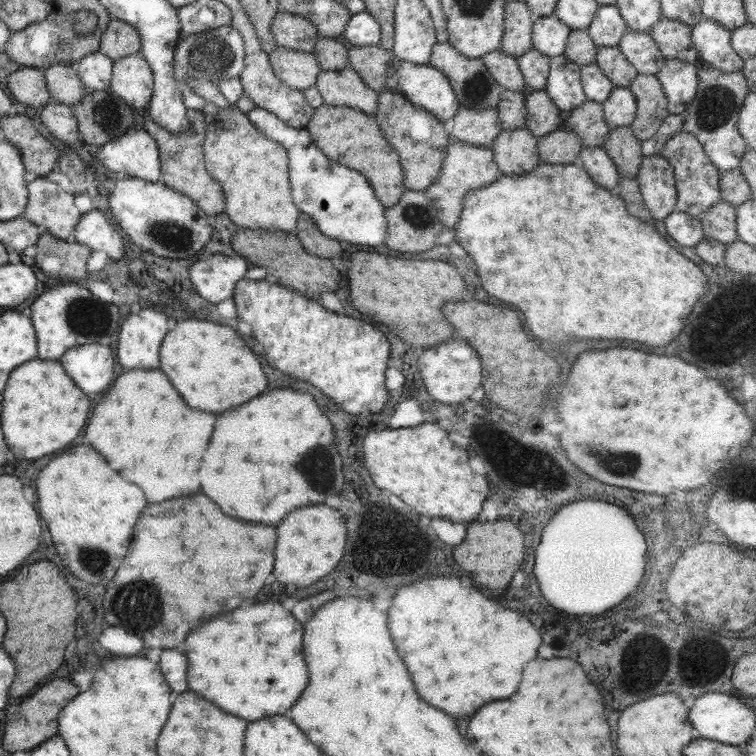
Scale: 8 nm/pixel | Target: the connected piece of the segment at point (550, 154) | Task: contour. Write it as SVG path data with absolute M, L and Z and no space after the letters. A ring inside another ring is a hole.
M559 128L551 134L538 137L538 160L540 164L578 164L578 154L583 144L579 137Z

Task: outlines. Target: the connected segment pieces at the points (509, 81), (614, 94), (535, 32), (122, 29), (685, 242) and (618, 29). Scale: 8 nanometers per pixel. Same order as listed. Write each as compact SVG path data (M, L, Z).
M495 49L481 56L480 60L500 87L521 92L524 80L515 57Z
M613 87L601 106L605 122L611 129L630 126L636 115L636 100L628 87Z
M554 14L537 17L531 27L531 46L548 58L561 56L570 31Z
M110 18L101 33L99 52L112 61L140 52L141 44L137 32L129 24Z
M673 210L662 222L665 232L681 246L695 246L704 238L700 220L690 214Z
M600 5L586 31L598 48L616 47L628 29L615 5Z

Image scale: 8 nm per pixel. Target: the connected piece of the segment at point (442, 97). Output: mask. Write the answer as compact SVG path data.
M398 62L395 91L416 107L444 122L453 118L461 105L447 77L430 65Z

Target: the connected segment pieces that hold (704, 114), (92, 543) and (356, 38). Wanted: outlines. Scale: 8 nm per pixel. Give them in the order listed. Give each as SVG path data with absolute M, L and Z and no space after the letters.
M698 59L695 65L698 69L699 83L693 100L681 114L668 114L659 129L655 131L655 136L640 141L640 148L643 157L660 154L665 139L669 139L677 131L689 132L699 141L703 152L720 174L738 168L741 157L748 150L747 143L737 132L736 122L743 98L749 91L749 87L747 87L741 71L723 73L723 71L703 63L701 59Z
M85 444L71 448L59 458L53 458L39 472L35 486L37 486L37 498L39 498L39 514L49 526L55 550L61 556L61 560L67 564L69 572L75 578L85 580L89 584L109 582L117 566L123 562L123 556L127 552L127 546L133 534L133 524L139 518L141 510L147 506L141 490L135 488L135 484L123 482L119 474L113 472L105 464L105 460Z
M367 11L355 13L347 21L341 38L352 47L378 45L381 38L379 24Z

